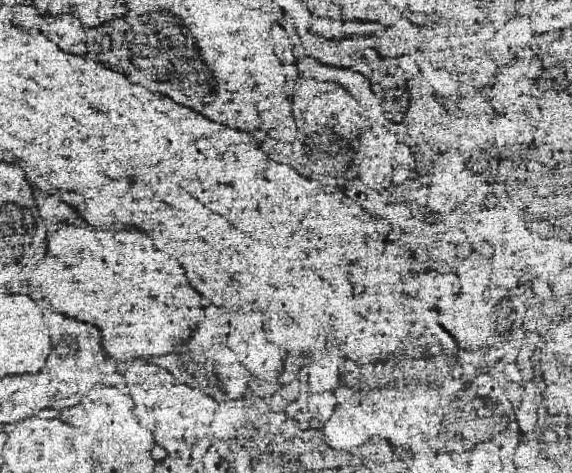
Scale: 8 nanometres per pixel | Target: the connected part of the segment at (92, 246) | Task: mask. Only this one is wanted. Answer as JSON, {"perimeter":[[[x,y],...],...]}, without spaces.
{"perimeter":[[[63,226],[48,237],[43,262],[33,272],[33,284],[45,290],[47,300],[63,314],[101,330],[101,348],[117,362],[133,358],[161,356],[177,340],[195,332],[203,318],[203,298],[183,278],[183,270],[173,256],[167,256],[151,244],[151,238],[135,228],[79,228]]]}

